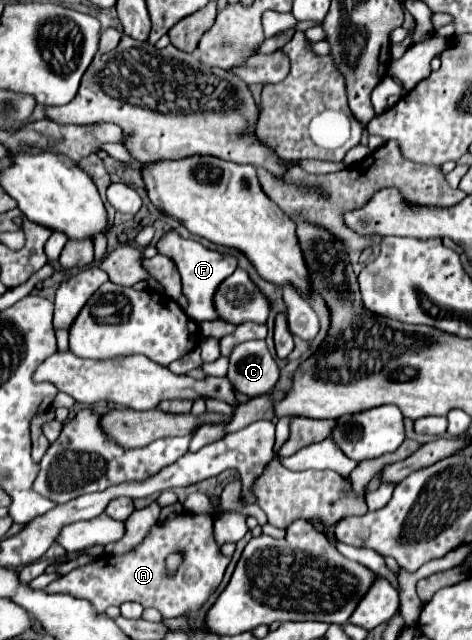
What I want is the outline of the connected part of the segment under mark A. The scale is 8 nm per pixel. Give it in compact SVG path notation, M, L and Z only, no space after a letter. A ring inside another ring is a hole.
M182 512L168 522L154 524L146 538L126 554L104 554L94 562L74 568L70 574L54 580L44 590L68 592L78 598L88 598L98 612L106 612L108 606L120 606L124 602L140 602L144 608L158 608L166 620L190 618L196 614L210 594L220 586L230 558L220 552L214 538L214 516ZM172 552L182 554L182 564L176 574L168 574L166 558Z

